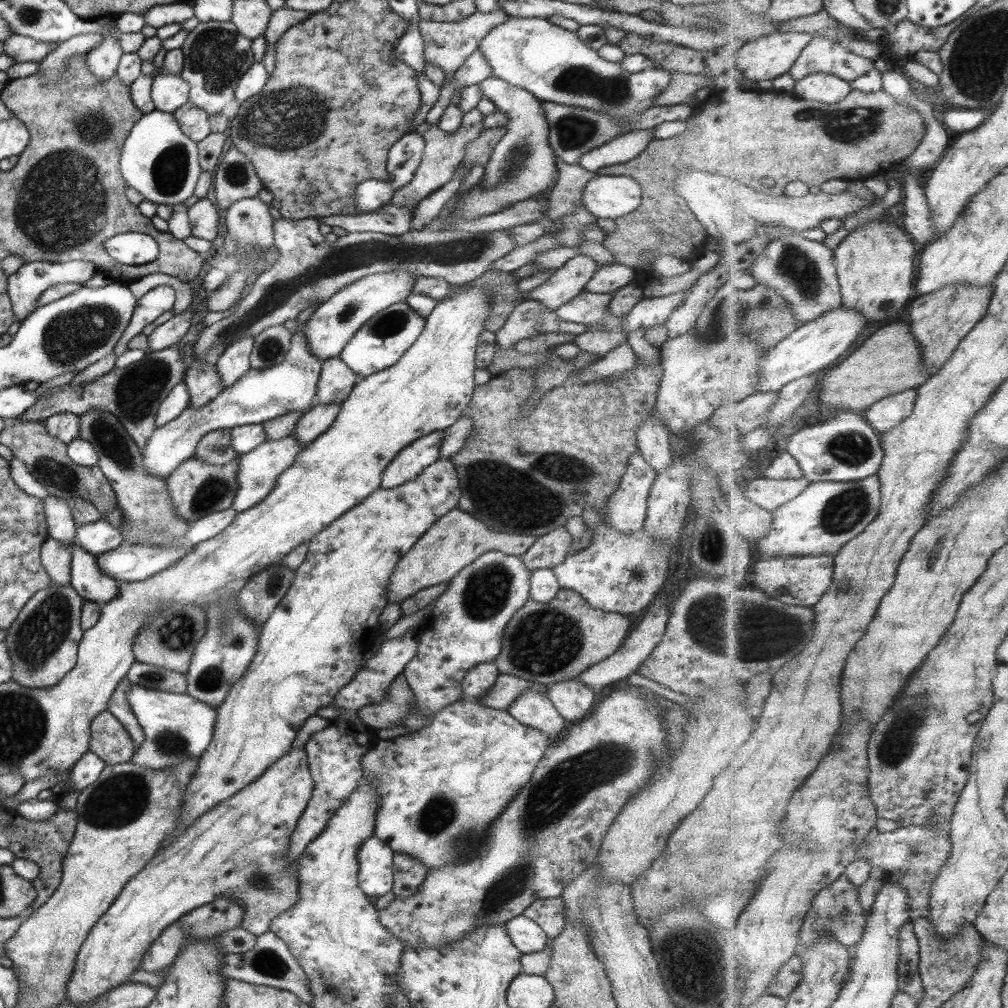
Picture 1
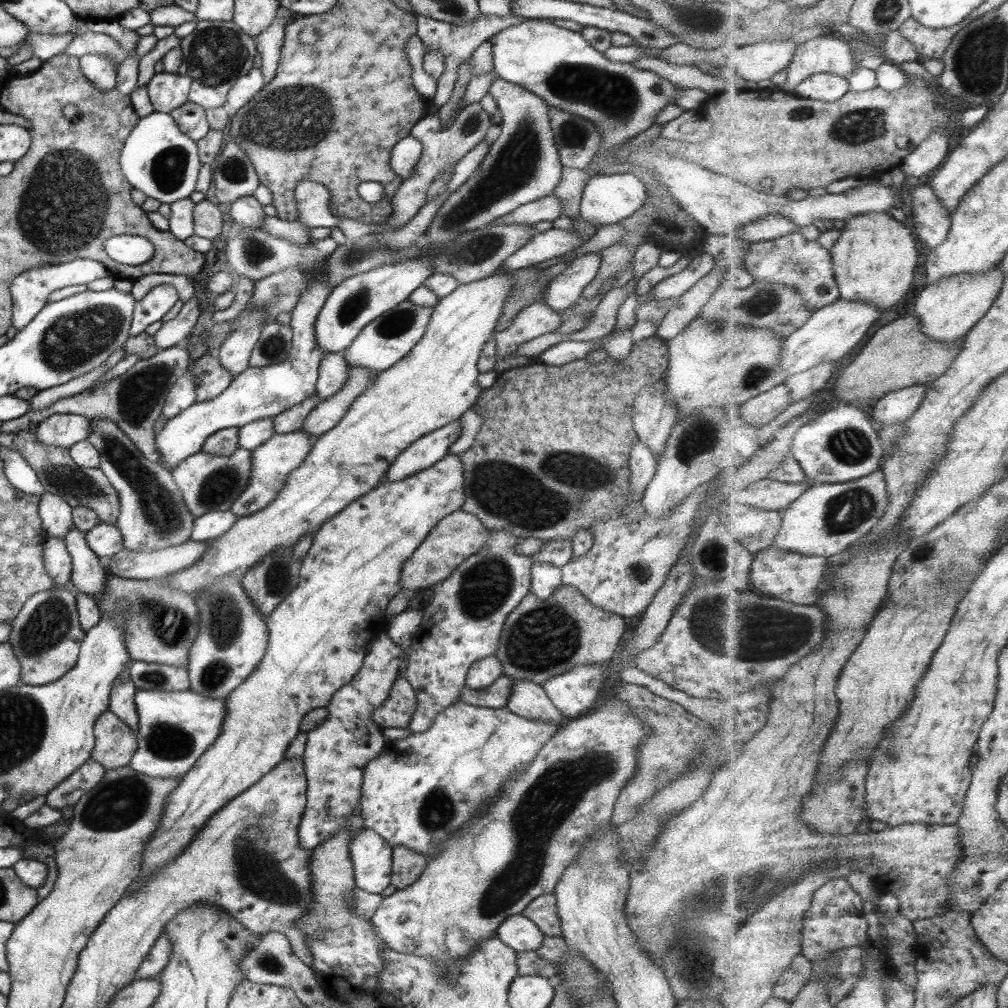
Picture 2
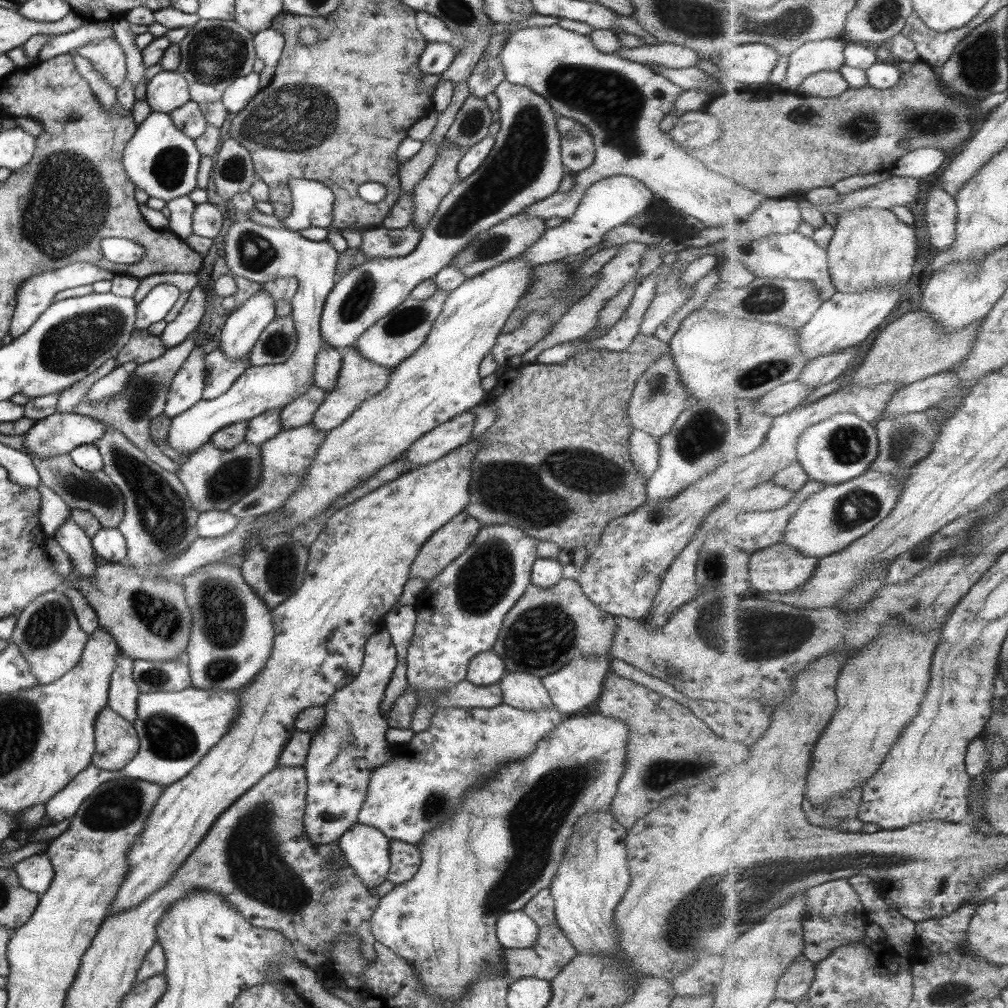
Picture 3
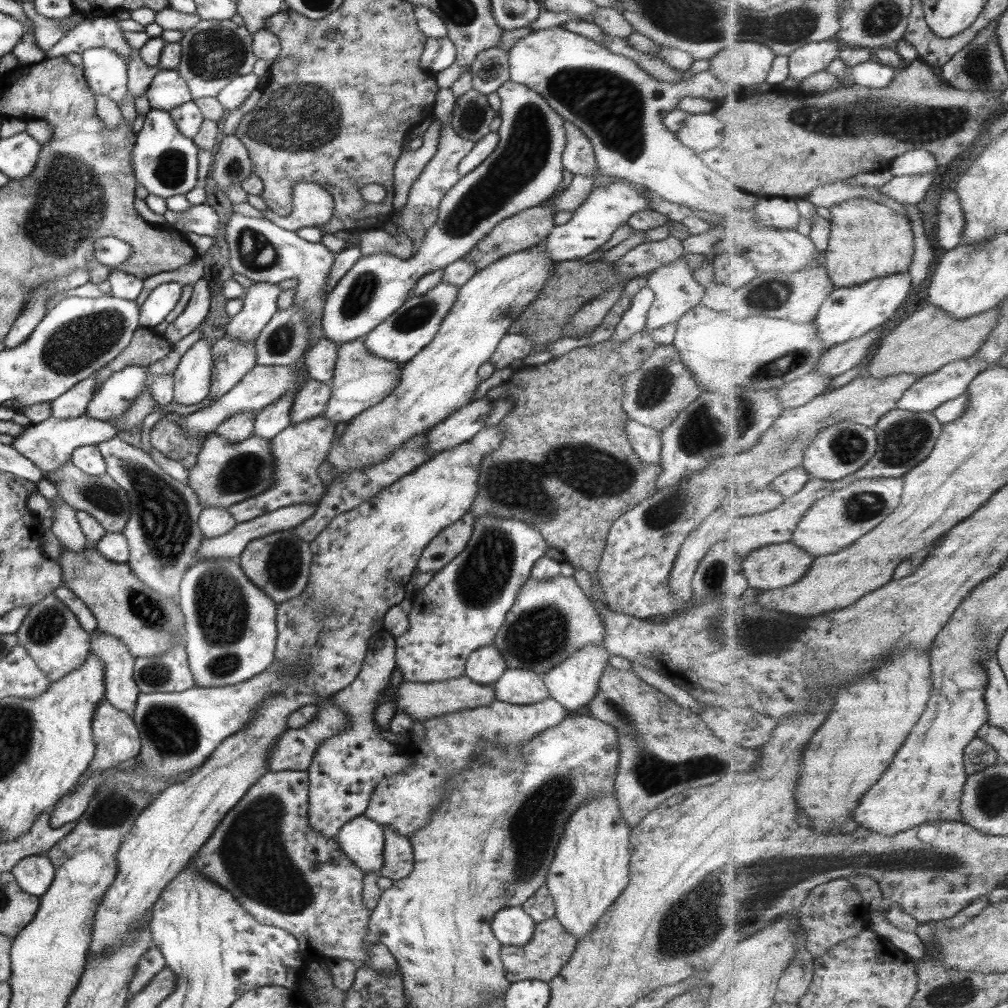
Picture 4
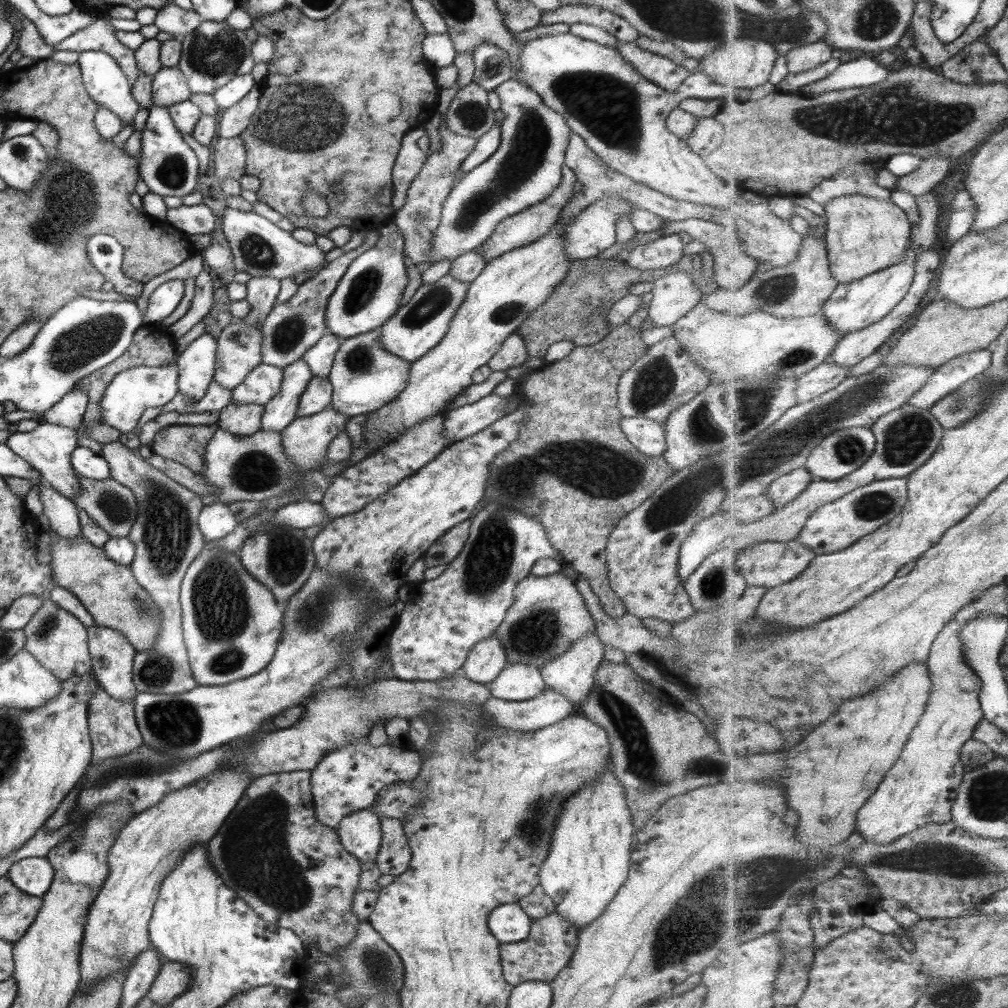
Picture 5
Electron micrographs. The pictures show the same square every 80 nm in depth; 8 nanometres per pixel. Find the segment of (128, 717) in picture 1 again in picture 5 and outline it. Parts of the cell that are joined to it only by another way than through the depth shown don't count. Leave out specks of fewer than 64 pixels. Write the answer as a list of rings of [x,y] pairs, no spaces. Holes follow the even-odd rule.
[[[93,624],[85,628],[85,631],[88,640],[88,655],[91,659],[91,672],[93,672],[93,677],[95,677],[95,681],[97,681],[99,687],[103,687],[105,692],[114,699],[131,699],[133,701],[133,697],[137,692],[133,686],[133,680],[131,679],[132,658],[135,651],[131,643],[126,640],[125,635],[111,630],[109,627]]]

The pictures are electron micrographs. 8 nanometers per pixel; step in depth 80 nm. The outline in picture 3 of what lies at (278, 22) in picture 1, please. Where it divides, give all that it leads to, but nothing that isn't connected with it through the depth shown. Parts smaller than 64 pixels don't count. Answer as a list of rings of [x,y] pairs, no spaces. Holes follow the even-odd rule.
[[[270,26],[252,35],[252,43],[256,58],[263,61],[263,69],[258,73],[259,88],[265,88],[271,82],[275,62],[281,56],[284,38],[280,32],[273,30]]]

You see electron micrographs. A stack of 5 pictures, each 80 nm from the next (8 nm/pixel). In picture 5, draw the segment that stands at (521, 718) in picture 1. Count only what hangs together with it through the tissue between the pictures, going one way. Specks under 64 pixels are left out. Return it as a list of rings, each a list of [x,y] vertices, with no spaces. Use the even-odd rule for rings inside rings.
[[[525,663],[505,665],[487,687],[491,697],[515,702],[536,697],[546,688],[539,669]]]

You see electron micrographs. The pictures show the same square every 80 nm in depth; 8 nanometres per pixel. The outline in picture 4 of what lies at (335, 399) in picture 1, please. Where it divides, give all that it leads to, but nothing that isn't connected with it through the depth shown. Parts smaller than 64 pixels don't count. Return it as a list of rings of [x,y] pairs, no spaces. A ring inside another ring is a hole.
[[[322,336],[304,352],[304,364],[309,379],[329,384],[338,345]]]

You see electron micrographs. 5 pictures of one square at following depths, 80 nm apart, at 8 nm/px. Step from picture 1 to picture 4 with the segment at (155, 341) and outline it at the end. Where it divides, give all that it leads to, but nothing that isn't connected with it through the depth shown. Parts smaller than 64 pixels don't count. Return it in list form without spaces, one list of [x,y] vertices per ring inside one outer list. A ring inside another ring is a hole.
[[[201,278],[192,284],[192,295],[185,310],[173,322],[169,323],[161,334],[169,344],[181,340],[192,330],[198,328],[199,323],[208,313],[211,295],[210,286],[205,279]]]

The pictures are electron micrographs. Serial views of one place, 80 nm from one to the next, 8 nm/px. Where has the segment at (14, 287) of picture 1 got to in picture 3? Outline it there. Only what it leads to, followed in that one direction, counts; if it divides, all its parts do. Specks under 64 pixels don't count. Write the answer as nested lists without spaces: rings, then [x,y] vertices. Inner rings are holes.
[[[74,262],[57,270],[48,270],[47,272],[25,278],[18,286],[16,292],[16,305],[10,320],[8,335],[15,339],[26,330],[29,330],[30,326],[39,318],[39,315],[53,302],[52,298],[57,292],[67,290],[67,288],[75,288],[75,286],[93,284],[97,280],[111,280],[113,277],[114,274],[112,272],[101,270],[98,266],[93,266],[86,262]]]

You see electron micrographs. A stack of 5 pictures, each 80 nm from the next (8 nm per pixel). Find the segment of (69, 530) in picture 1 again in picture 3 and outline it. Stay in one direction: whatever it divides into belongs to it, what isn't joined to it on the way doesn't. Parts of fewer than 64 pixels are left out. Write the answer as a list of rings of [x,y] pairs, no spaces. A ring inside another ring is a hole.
[[[39,483],[36,489],[40,494],[38,523],[41,527],[41,532],[47,538],[54,537],[57,527],[60,526],[65,518],[69,517],[70,509],[62,498],[59,498],[53,490],[47,488],[44,484]]]

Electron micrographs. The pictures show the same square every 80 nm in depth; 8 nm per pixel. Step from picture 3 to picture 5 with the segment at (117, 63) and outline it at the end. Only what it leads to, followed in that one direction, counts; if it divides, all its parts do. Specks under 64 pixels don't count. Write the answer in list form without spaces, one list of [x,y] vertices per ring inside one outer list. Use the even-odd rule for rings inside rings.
[[[84,50],[84,52],[79,52],[78,54],[79,58],[76,64],[80,69],[85,92],[97,105],[101,104],[103,108],[113,112],[119,118],[122,127],[131,127],[131,122],[135,114],[137,114],[139,106],[130,93],[130,84],[125,75],[121,73],[119,65],[111,59],[111,56],[100,51]]]

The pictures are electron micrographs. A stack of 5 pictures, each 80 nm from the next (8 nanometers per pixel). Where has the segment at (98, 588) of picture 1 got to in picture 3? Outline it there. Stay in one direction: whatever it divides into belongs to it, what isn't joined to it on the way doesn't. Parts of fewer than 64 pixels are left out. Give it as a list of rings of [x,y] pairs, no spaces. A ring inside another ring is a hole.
[[[70,516],[57,527],[54,538],[61,551],[70,558],[77,575],[90,579],[94,569],[95,554],[90,546],[90,540]]]

